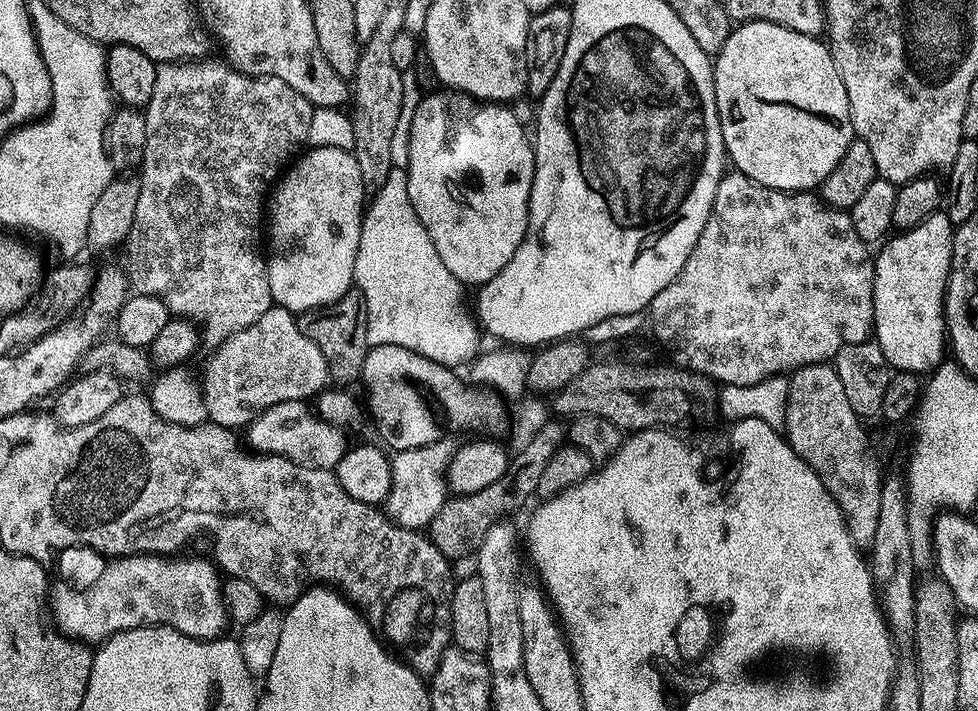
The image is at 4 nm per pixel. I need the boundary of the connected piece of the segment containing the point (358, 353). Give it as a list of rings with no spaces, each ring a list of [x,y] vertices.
[[[349,290],[345,296],[338,298],[338,302],[329,304],[327,308],[317,308],[315,312],[299,313],[298,323],[302,334],[306,334],[306,338],[310,338],[310,342],[314,342],[314,346],[318,346],[318,350],[322,350],[322,354],[328,363],[328,374],[333,381],[337,380],[337,385],[348,386],[348,383],[359,381],[360,379],[360,363],[364,361],[364,355],[369,350],[368,338],[364,334],[364,299],[358,290]]]

